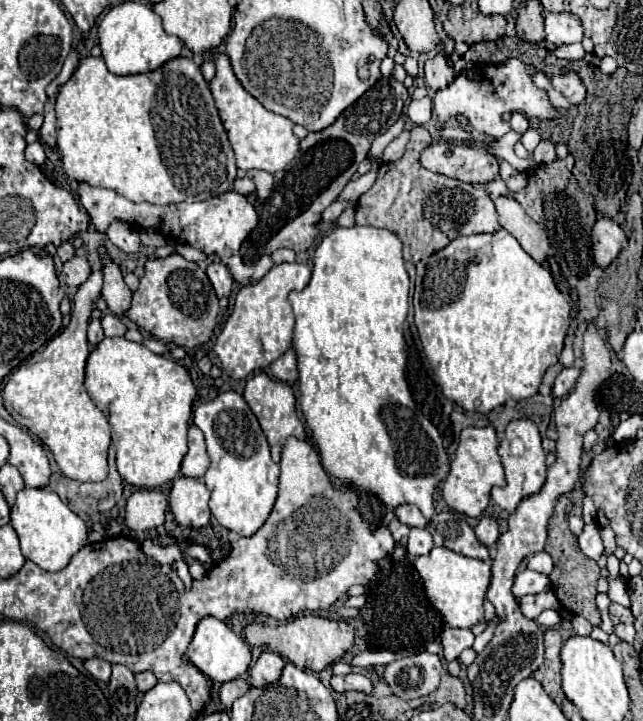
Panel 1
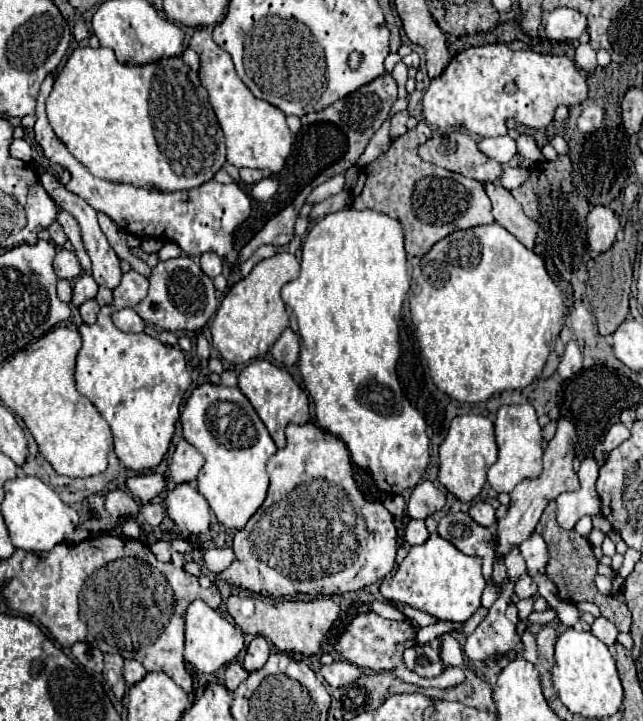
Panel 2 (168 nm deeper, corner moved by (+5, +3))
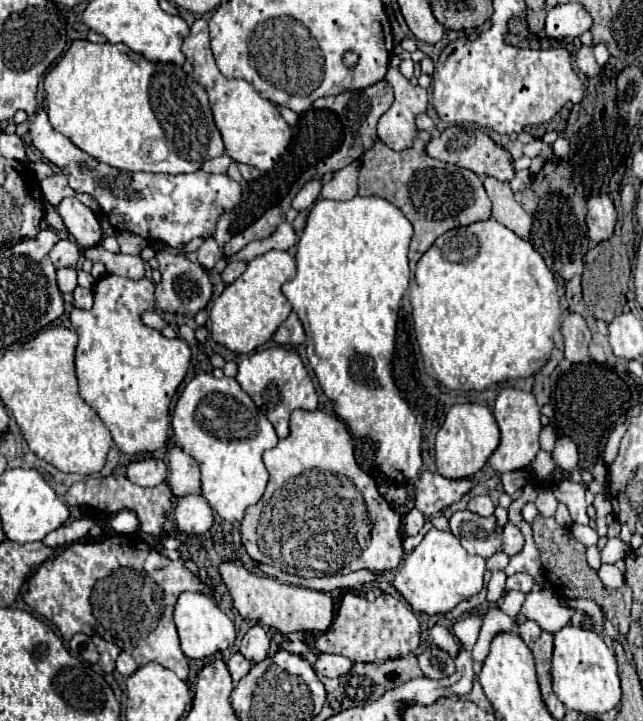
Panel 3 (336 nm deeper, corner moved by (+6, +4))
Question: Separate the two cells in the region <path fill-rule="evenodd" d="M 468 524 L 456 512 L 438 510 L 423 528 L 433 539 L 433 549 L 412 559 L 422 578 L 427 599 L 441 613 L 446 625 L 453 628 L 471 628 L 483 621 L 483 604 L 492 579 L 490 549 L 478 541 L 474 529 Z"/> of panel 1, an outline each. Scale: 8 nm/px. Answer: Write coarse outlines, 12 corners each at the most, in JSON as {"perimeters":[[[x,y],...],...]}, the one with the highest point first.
{"perimeters":[[[440,509],[423,529],[434,546],[489,560],[490,549],[456,512]],[[434,546],[412,559],[453,628],[484,618],[491,562]]]}

